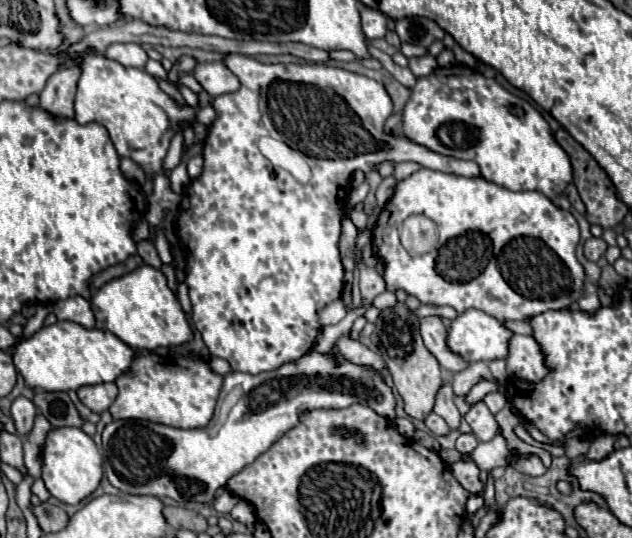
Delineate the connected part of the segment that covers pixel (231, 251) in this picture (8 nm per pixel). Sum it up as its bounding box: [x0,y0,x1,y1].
[177,54,479,374]

